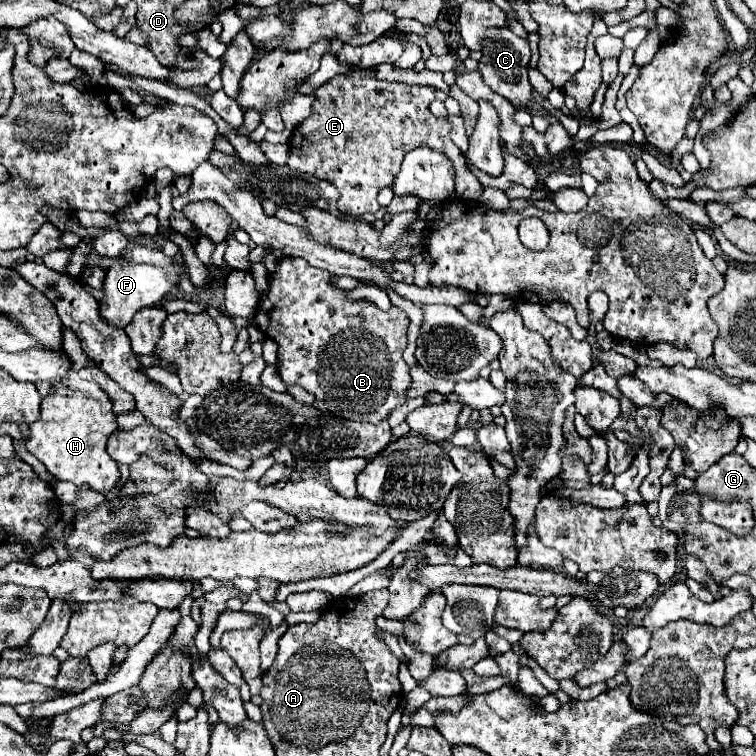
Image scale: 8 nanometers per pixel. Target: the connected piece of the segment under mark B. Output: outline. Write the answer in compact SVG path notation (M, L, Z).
M286 256L278 260L278 268L268 284L270 290L256 310L256 324L262 332L272 330L268 326L282 326L266 334L278 342L278 370L286 384L302 386L316 400L324 402L334 416L344 420L380 424L396 406L406 404L406 390L410 388L412 378L408 374L408 364L402 358L408 330L408 318L402 310L392 306L384 312L366 300L346 300L348 292L336 290L330 284L330 274L326 270L314 268L302 258Z

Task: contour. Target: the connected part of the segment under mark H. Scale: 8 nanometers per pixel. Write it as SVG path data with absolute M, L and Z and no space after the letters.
M62 326L62 338L62 346L70 356L72 368L62 380L50 384L52 392L42 398L40 418L30 424L32 434L30 440L26 440L26 448L46 466L46 470L56 480L68 480L76 486L88 484L94 490L104 492L114 488L120 478L118 464L106 452L106 440L118 428L116 416L104 390L96 382L86 382L78 376L78 370L95 366L94 361L82 352L78 336Z

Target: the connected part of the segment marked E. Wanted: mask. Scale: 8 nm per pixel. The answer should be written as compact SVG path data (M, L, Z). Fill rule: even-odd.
M348 67L350 76L338 76L316 90L312 114L292 132L286 166L294 172L308 172L330 182L340 194L340 212L362 216L380 210L376 196L382 188L392 186L406 152L430 146L438 152L446 152L446 156L456 162L458 198L478 201L482 196L482 184L464 166L460 148L450 140L452 124L448 118L436 118L428 108L434 100L434 88L376 80L374 70Z

